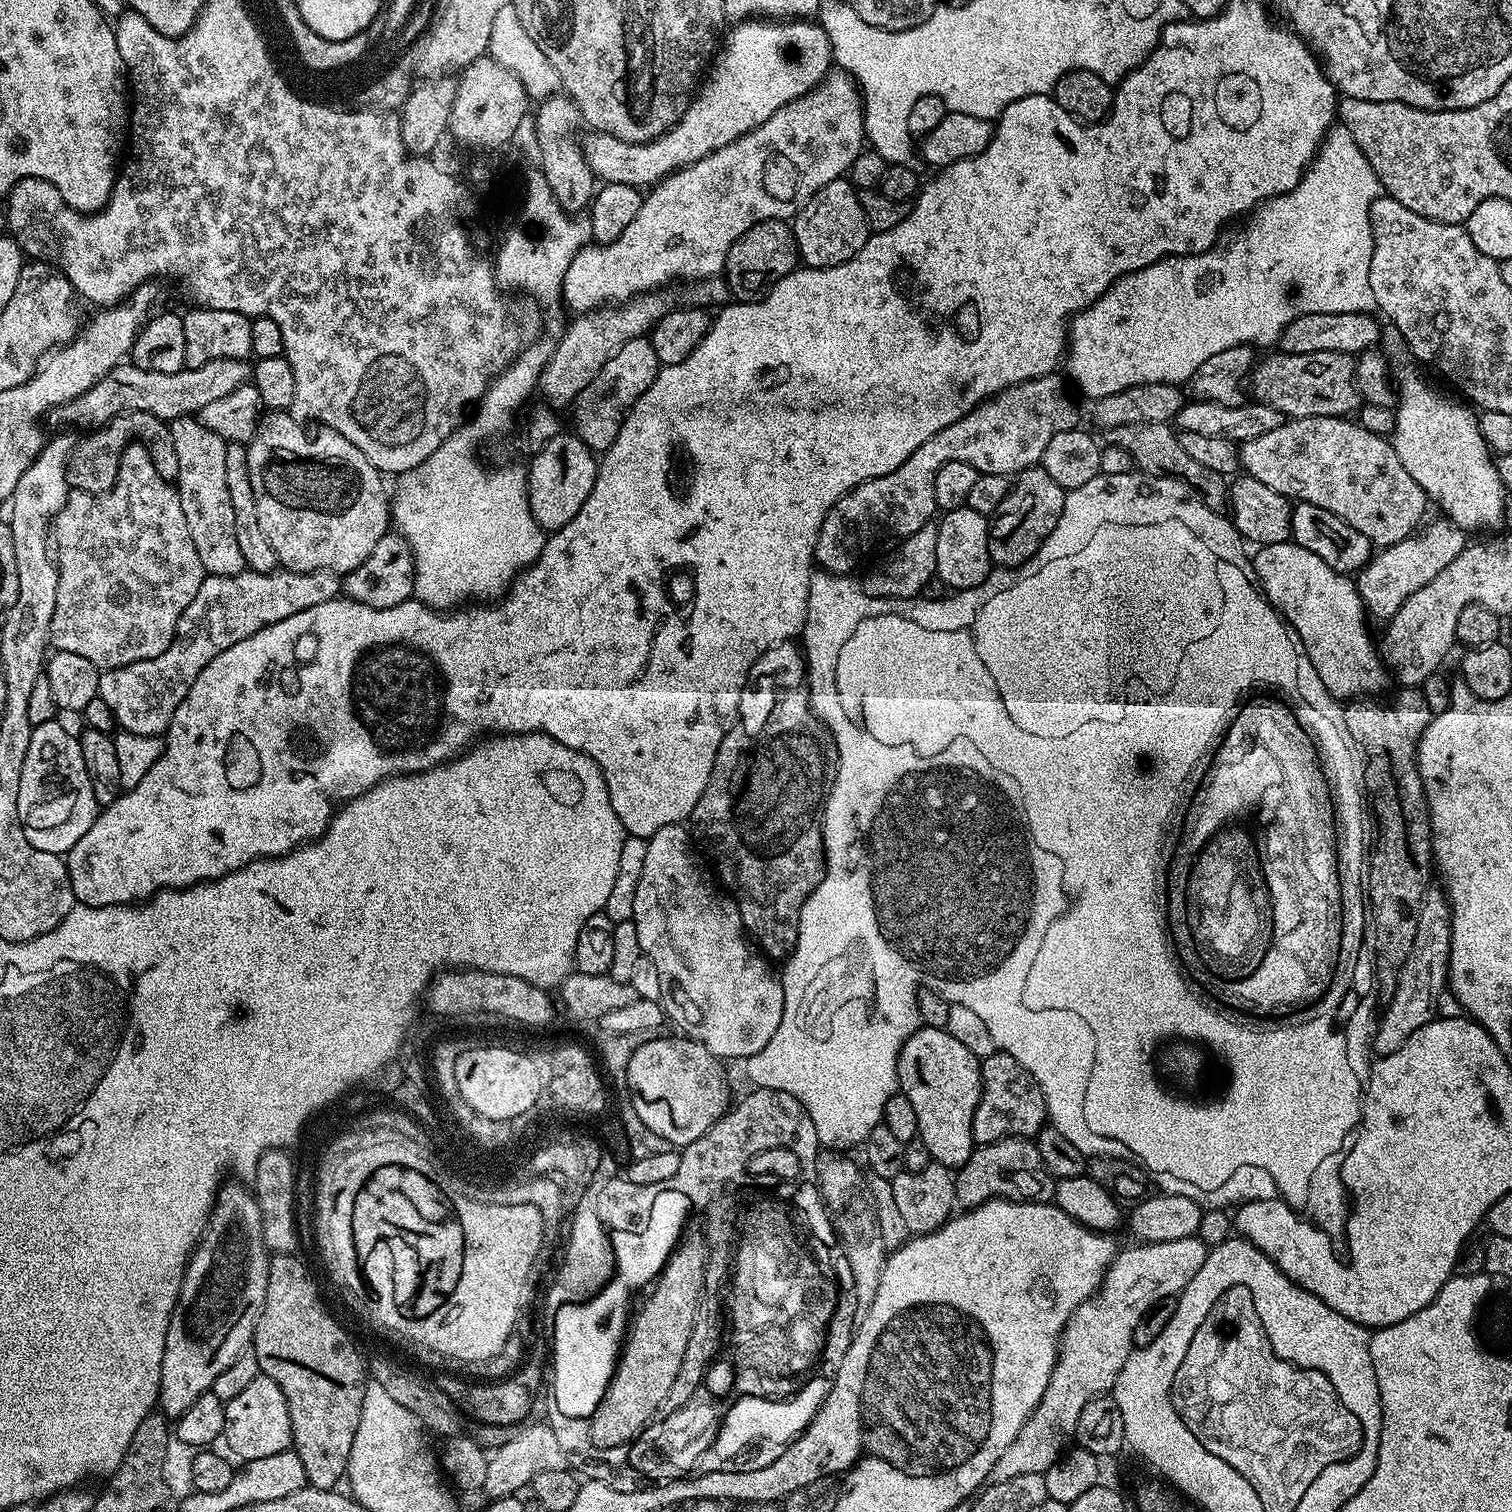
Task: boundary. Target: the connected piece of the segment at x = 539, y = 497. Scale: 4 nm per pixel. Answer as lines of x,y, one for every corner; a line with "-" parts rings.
561,434
546,442
530,462
532,465
526,468
528,501
534,518
545,530
566,526
570,518
582,510
582,502
590,498
590,490
596,481
597,457
575,434

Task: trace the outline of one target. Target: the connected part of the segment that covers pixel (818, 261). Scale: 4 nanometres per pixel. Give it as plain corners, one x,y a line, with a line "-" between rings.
848,178
826,182
826,186
818,190
818,194
805,202
804,207
791,221
791,226
799,259
809,268
838,266
854,258
854,254
858,254
858,250
862,250
862,246
870,238
860,192

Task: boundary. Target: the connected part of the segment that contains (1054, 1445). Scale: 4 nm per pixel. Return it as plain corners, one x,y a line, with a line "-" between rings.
1198,1236
1170,1239
1166,1243
1142,1242
1134,1246
1125,1252
1124,1249
1117,1251
1095,1296
1082,1302
1066,1322
1050,1382
1038,1406
1028,1415
1022,1430
1018,1430
1018,1438
1014,1438
1014,1442
1006,1446
1002,1458
994,1462
994,1470
988,1475
991,1483
1006,1482
1022,1474
1043,1474
1061,1458
1076,1435
1082,1406
1096,1396
1111,1393
1114,1388
1123,1363
1134,1349
1132,1335
1139,1319
1154,1302
1181,1293
1202,1268
1209,1253
1208,1246

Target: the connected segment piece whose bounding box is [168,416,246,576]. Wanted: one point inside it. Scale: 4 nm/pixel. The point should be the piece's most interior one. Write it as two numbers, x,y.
201,480

